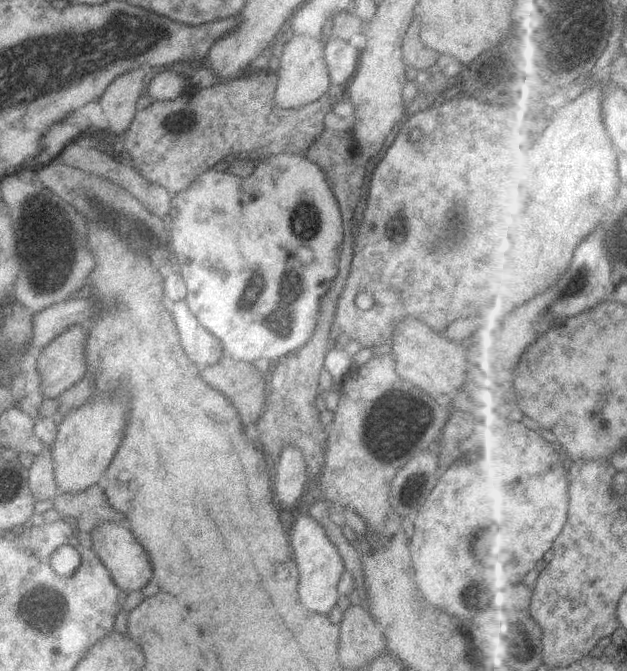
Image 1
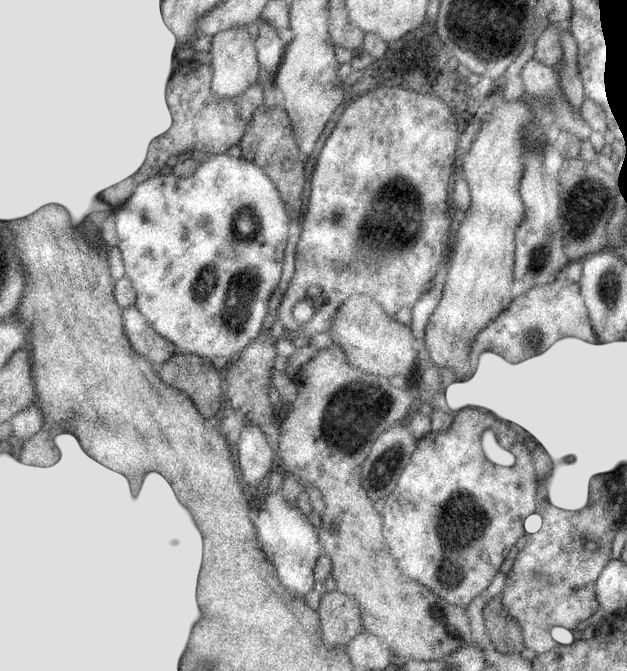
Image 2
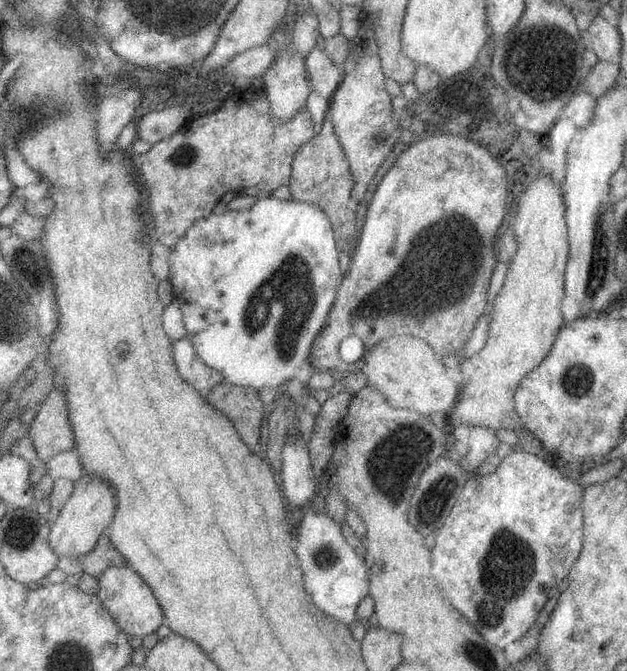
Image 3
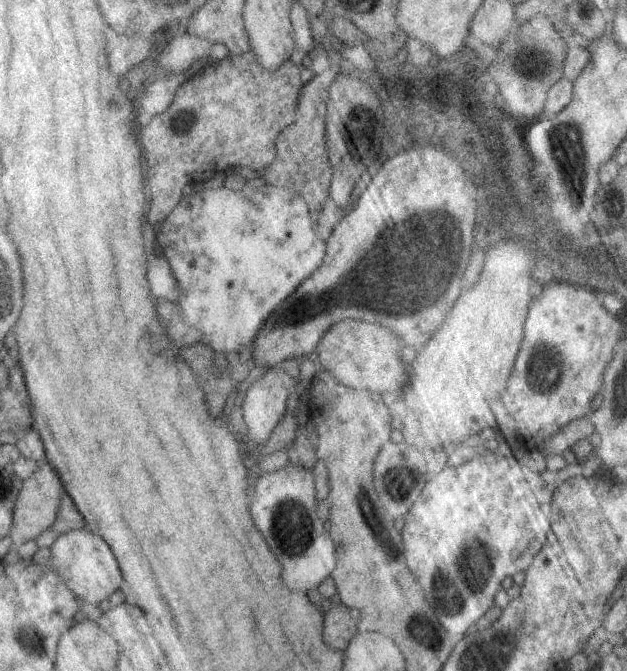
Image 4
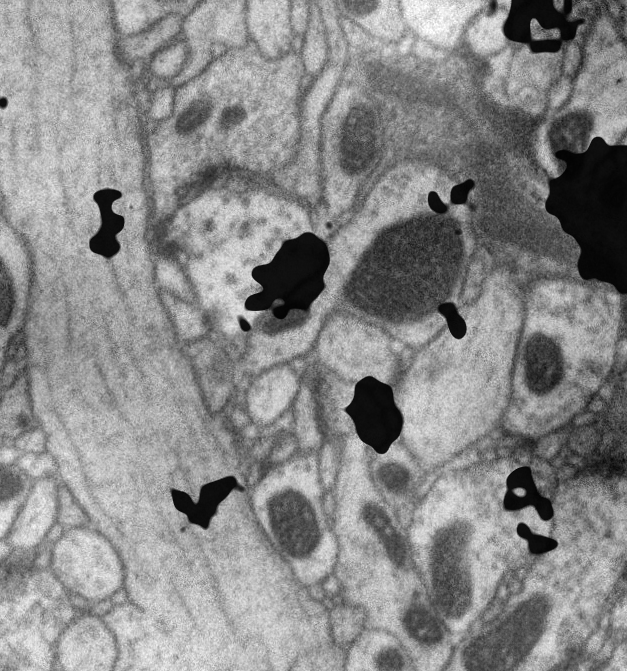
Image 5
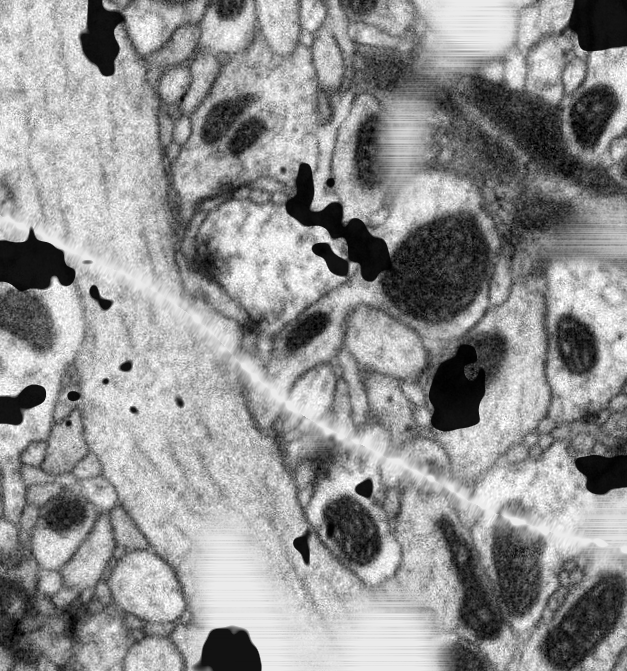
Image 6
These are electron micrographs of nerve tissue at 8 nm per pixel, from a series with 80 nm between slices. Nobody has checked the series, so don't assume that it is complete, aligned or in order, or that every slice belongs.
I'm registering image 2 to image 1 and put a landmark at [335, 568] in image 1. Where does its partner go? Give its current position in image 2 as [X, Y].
[309, 560]

